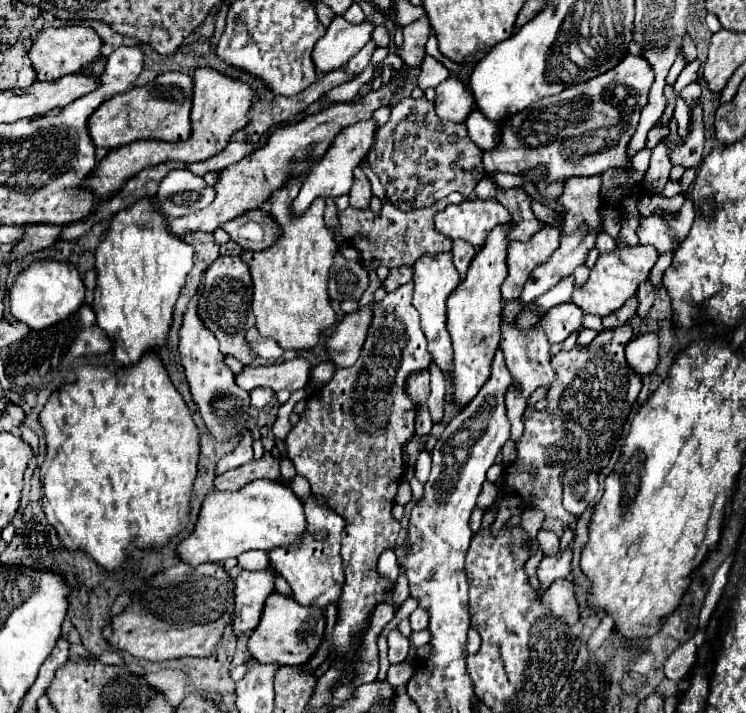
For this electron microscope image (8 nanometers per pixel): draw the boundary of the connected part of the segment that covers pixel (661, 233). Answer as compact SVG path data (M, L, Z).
M658 214L642 218L642 222L638 226L638 238L640 238L640 244L656 246L656 250L660 254L674 252L678 248L678 244L680 244L674 236L668 234L668 226L666 226L664 218L658 216Z

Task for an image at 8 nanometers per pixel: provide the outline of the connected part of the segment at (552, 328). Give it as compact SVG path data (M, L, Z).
M564 302L550 308L540 320L538 328L544 330L550 344L564 342L574 330L582 328L582 316L584 312L578 306L574 306L574 302Z

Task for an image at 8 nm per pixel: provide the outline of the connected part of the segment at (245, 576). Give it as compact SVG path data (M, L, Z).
M242 570L242 574L234 580L236 588L236 610L232 616L232 628L236 634L252 632L258 626L262 616L262 606L266 598L274 592L274 570Z

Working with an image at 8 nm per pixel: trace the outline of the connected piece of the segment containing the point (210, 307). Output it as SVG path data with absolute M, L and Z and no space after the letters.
M220 256L204 272L204 292L198 304L198 316L202 318L204 326L218 338L222 354L236 356L242 364L250 364L254 360L254 354L244 342L246 330L254 326L254 314L250 310L252 288L250 268L246 262L242 262L242 256Z

